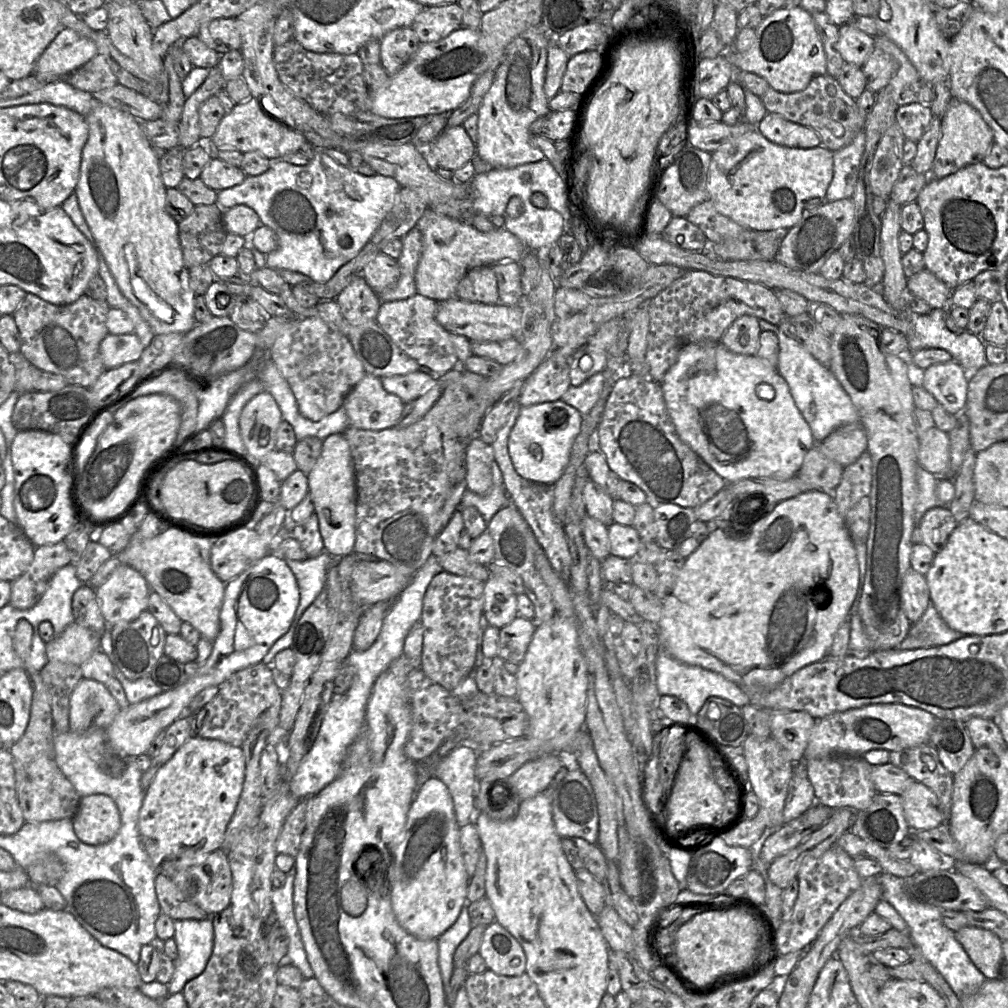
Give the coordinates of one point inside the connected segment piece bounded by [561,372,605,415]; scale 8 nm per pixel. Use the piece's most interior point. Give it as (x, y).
(583, 398)

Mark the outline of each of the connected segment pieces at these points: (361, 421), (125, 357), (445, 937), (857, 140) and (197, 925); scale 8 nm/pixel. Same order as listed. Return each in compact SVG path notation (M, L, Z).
M365 374L351 389L342 404L350 426L362 430L380 431L395 427L405 403L387 392L381 378Z
M109 333L100 344L100 355L105 368L112 369L138 361L144 349L135 333L119 335Z
M468 905L464 906L455 921L438 939L438 963L442 976L446 1000L452 1006L456 998L456 992L450 988L450 981L454 971L453 958L458 946L468 936L472 929L469 917Z
M861 131L847 146L833 152L833 178L826 192L826 201L852 198L865 151L865 132Z
M212 918L177 920L174 925L178 958L174 960L174 975L167 985L169 994L182 992L188 981L205 970L214 945Z

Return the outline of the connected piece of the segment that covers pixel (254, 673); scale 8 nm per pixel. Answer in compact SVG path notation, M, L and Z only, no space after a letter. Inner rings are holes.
M262 662L239 670L219 685L217 695L194 715L194 736L204 739L213 739L227 744L241 747L248 733L254 725L264 726L270 731L268 743L284 746L290 732L279 726L279 715L282 703L283 691L273 679L273 667Z

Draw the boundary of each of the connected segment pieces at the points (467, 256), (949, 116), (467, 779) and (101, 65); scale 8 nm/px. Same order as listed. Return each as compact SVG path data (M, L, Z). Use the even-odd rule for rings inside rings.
M430 208L416 228L423 237L423 251L415 273L417 293L437 302L456 297L457 286L469 270L505 261L519 263L528 252L526 245L505 228L483 233L467 221L438 214Z
M952 96L941 118L940 139L930 178L941 179L967 165L983 162L993 143L993 132L981 114L969 103Z
M457 746L434 765L434 776L448 787L458 825L474 820L476 799L475 765L478 752L469 746Z
M98 53L63 79L74 88L92 94L118 84L105 57Z

